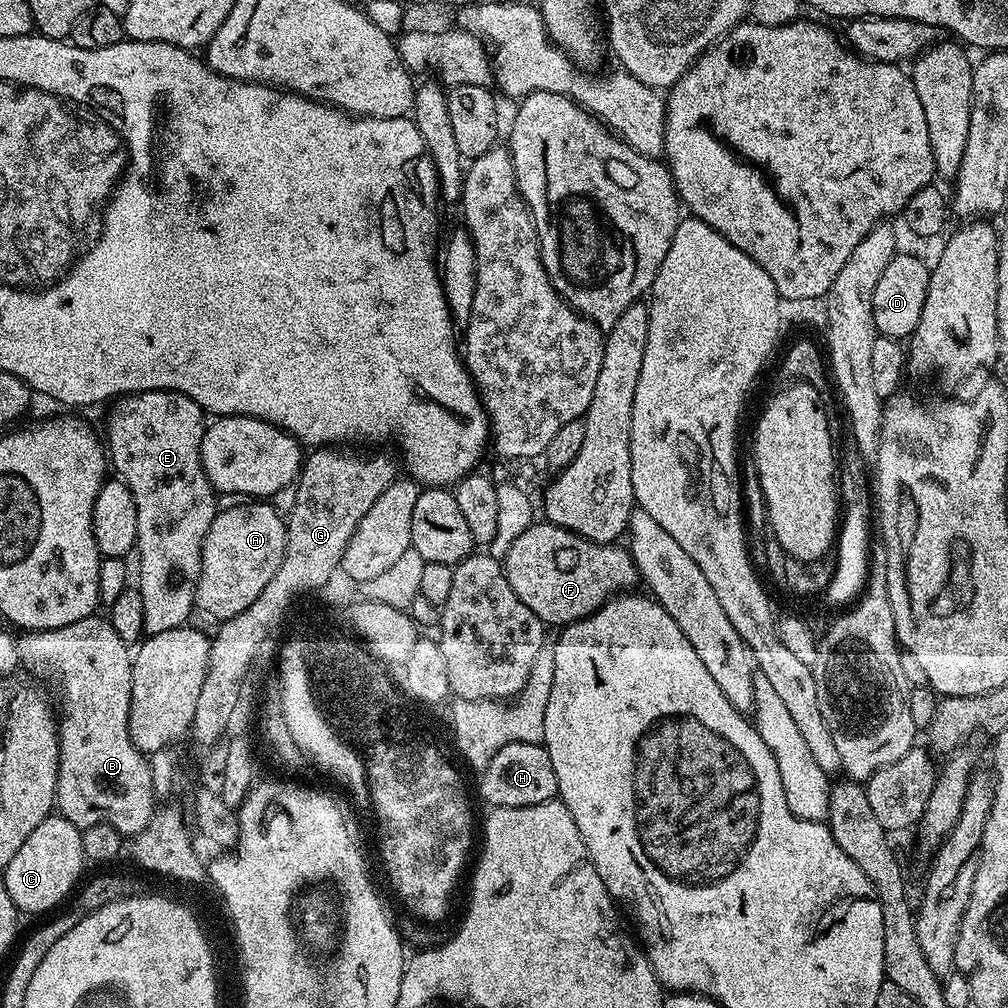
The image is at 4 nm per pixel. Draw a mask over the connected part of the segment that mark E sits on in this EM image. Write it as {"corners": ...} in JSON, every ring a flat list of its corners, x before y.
{"corners":[[138,392,113,399,108,412,108,440,106,436,106,452,110,457,110,464,116,467,115,475,124,481,124,485,134,494,134,506,138,510,138,534,136,535,135,555,140,555,140,581,138,587,142,594,144,607,144,631,148,636,162,634,162,630,174,630,185,627,189,623,188,615,194,612,196,602,196,579,200,576,200,551,202,542,210,530,210,522,214,522,218,511,217,493,206,478,200,461,200,443,206,427,206,413,190,397,180,392]]}

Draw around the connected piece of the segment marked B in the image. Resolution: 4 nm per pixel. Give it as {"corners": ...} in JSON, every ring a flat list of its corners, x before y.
{"corners":[[93,614,74,622,70,626,51,628,48,632,25,631,16,641,20,663,26,669,29,668,36,676,45,676,46,679,56,679,60,687,60,712,58,708,58,731,60,733,60,763,56,765,56,808,59,815,64,816,76,828,81,830,95,824,109,824,118,830,121,837,131,838,137,836,148,825,153,812,158,807,158,797,152,781,152,764,145,753,136,749,136,743,132,740,128,719,130,718,130,706,132,705,132,657,130,646,114,630,114,626,107,618,100,614]]}

